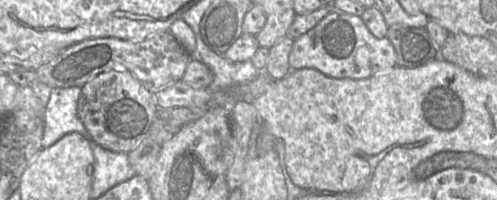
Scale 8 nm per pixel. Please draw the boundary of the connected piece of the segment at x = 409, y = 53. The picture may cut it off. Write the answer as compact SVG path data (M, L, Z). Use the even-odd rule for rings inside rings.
M405 25L389 26L386 37L396 51L396 66L415 68L436 57L439 58L439 50L425 28Z

